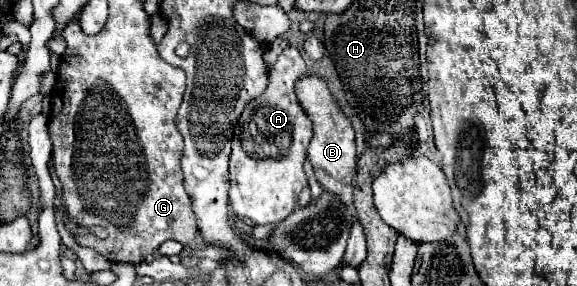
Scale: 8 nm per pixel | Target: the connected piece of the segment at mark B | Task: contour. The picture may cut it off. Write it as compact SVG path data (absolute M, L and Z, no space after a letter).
M317 74L301 76L295 84L295 92L297 92L301 108L309 114L309 120L313 124L313 138L311 138L311 144L307 150L307 158L311 160L311 164L315 168L315 176L321 182L323 190L339 196L343 186L351 184L355 178L355 168L357 168L355 130L353 130L349 118L339 108L337 100L333 98L327 82L321 76L317 76Z

